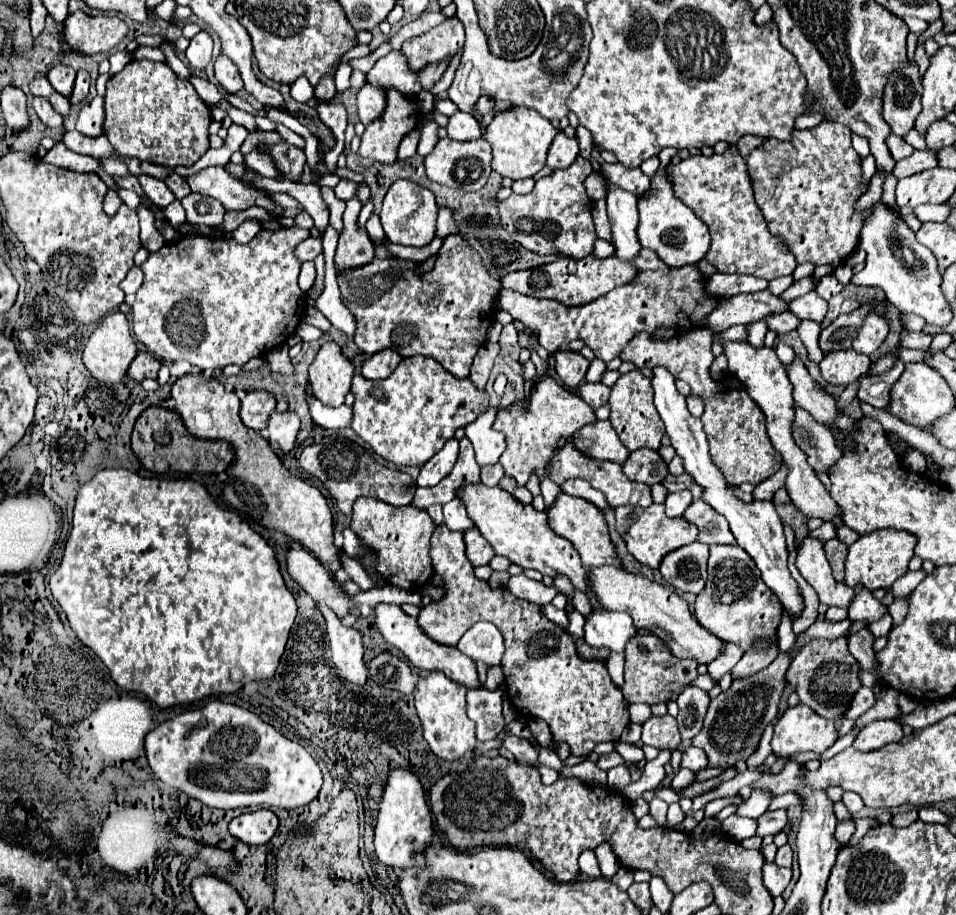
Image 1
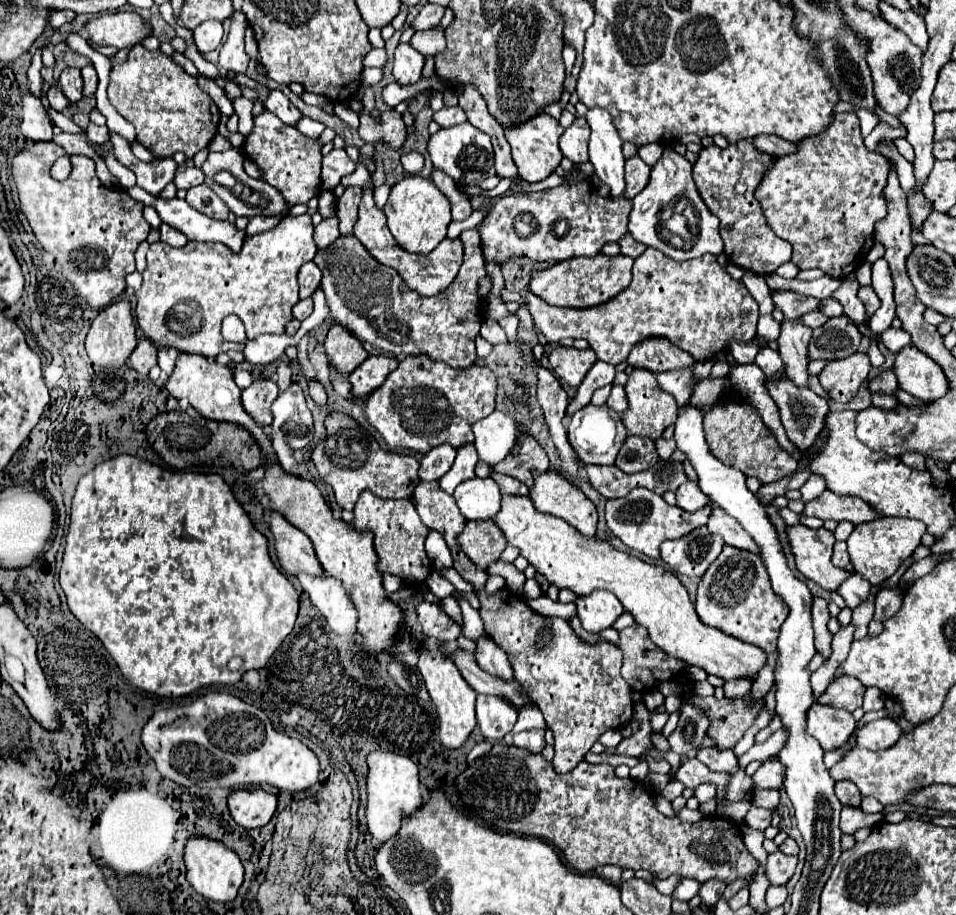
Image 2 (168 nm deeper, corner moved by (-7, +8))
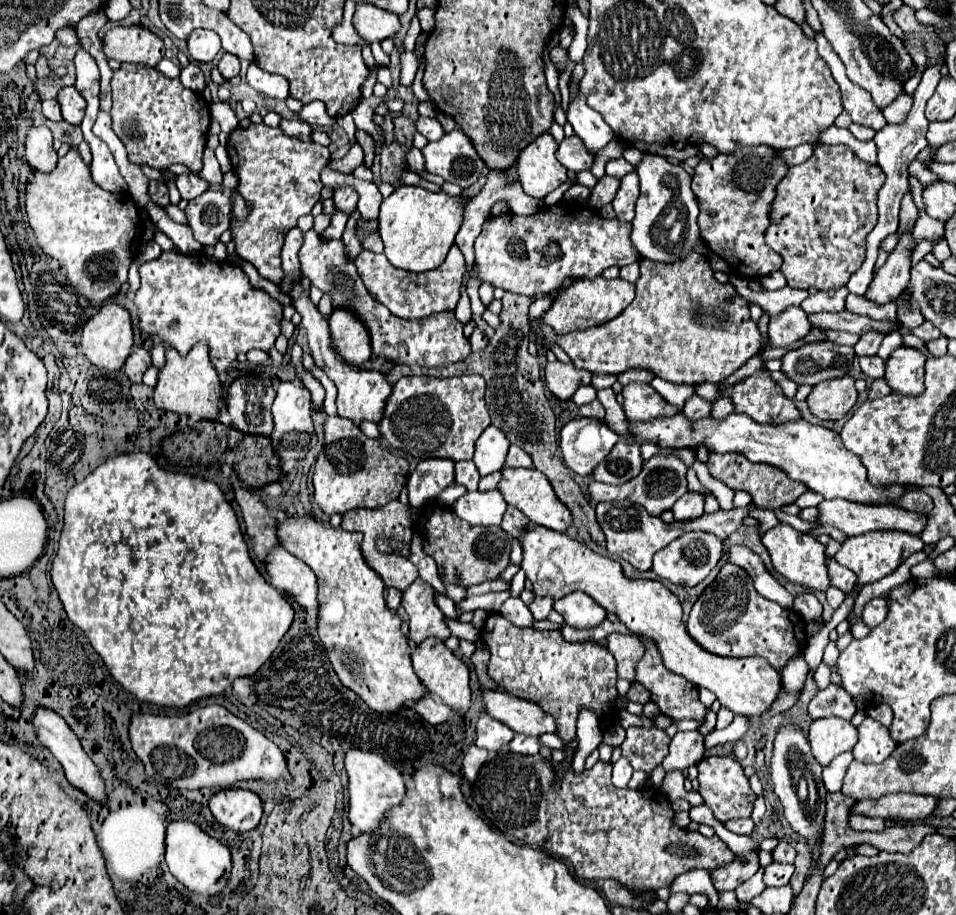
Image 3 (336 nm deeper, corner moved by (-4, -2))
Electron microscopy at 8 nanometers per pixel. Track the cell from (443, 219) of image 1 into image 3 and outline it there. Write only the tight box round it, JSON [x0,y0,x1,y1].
[407,148,426,172]

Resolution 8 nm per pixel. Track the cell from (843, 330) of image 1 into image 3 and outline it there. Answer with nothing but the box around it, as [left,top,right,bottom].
[781,341,855,385]

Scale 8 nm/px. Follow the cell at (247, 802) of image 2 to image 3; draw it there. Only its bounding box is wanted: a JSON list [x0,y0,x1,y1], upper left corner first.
[209,789,263,833]

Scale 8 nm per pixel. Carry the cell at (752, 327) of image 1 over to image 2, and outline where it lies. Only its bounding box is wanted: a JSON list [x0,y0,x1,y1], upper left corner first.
[754,347,784,377]

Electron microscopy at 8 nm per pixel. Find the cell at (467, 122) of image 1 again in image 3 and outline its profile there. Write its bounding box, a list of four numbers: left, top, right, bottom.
[417,117,445,141]

